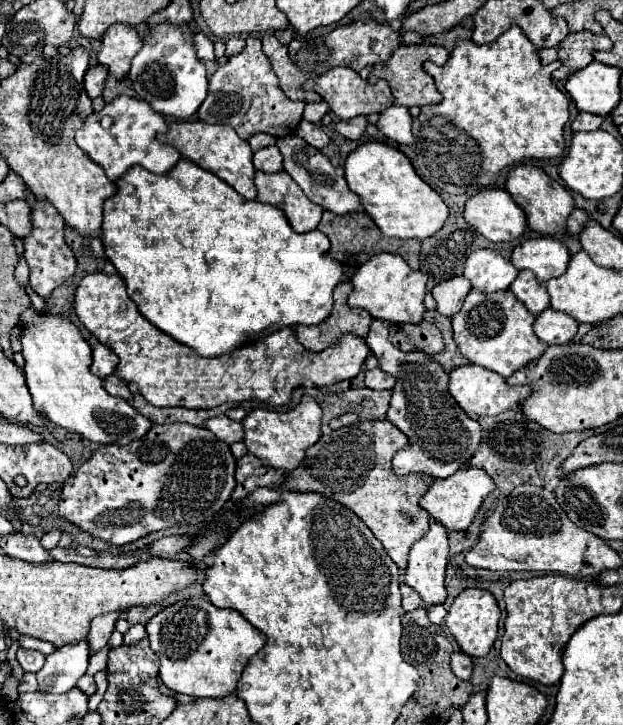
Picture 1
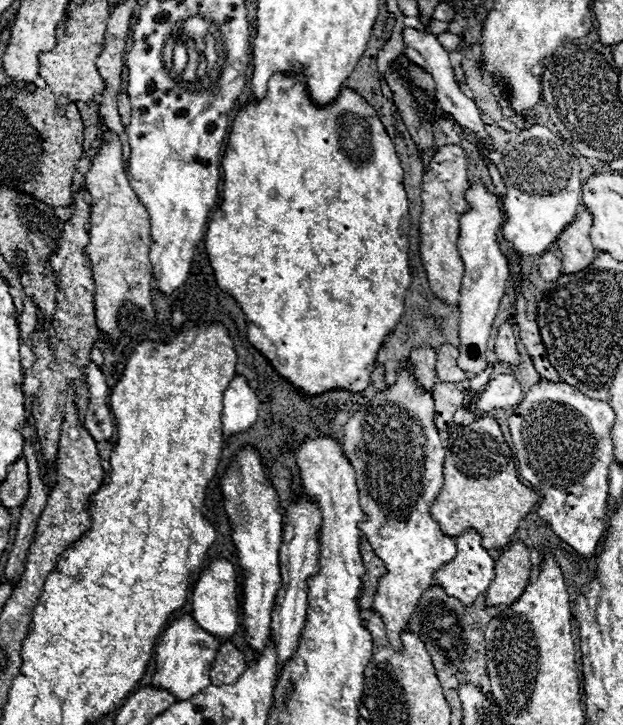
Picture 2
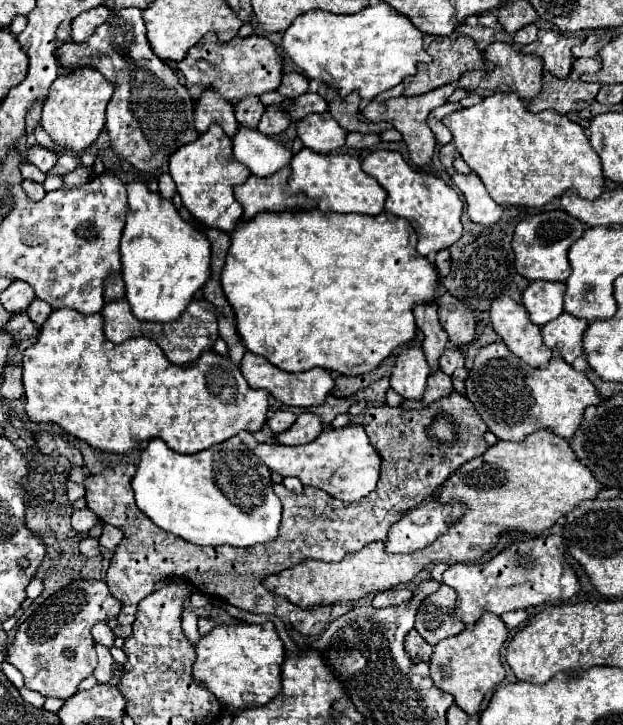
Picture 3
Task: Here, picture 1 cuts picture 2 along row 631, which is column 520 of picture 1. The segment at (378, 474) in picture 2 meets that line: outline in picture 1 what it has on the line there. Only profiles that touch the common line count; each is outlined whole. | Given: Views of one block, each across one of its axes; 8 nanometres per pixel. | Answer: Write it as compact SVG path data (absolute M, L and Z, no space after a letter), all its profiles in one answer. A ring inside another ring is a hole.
M476 364L460 366L454 372L450 372L448 390L468 416L498 416L506 410L516 410L520 402L526 400L532 392L528 386L508 386L504 376L498 376L496 372Z

